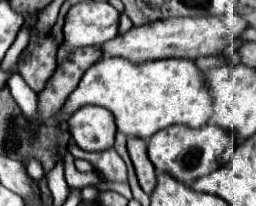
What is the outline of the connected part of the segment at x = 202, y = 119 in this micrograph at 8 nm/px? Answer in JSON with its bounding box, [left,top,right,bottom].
[60,57,212,139]

